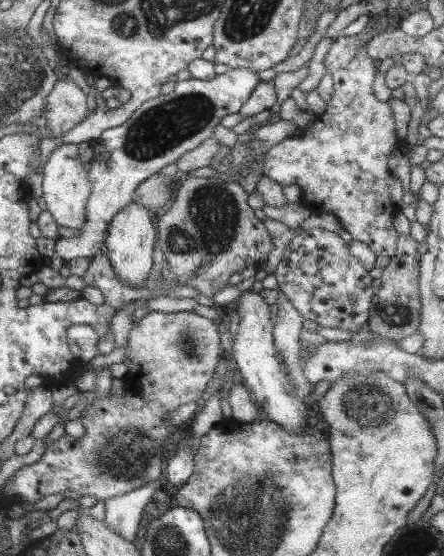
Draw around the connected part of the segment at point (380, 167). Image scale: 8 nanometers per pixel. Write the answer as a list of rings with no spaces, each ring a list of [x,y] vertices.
[[[367,25],[359,34],[352,36],[343,35],[331,44],[331,49],[325,58],[324,66],[326,67],[327,73],[330,73],[334,79],[335,92],[333,92],[333,98],[327,102],[328,106],[325,112],[321,115],[316,115],[317,120],[310,122],[303,129],[305,136],[301,138],[289,137],[265,153],[262,175],[271,178],[271,180],[275,180],[275,182],[279,182],[278,184],[282,188],[299,185],[302,189],[301,202],[311,213],[330,213],[331,215],[335,215],[341,223],[342,228],[351,234],[352,240],[364,242],[377,256],[387,256],[387,258],[393,259],[396,253],[399,233],[391,224],[391,218],[394,214],[401,211],[401,204],[395,204],[395,180],[397,176],[389,168],[389,160],[391,160],[391,155],[395,153],[395,150],[405,146],[405,141],[403,140],[403,136],[399,136],[399,120],[395,120],[395,108],[391,108],[391,104],[388,104],[387,100],[379,100],[379,92],[375,92],[375,75],[377,70],[375,64],[373,64],[374,59],[369,58],[365,54],[364,49],[361,49],[363,44],[369,43],[369,40],[375,37],[374,34],[374,32],[369,30],[369,26]]]

